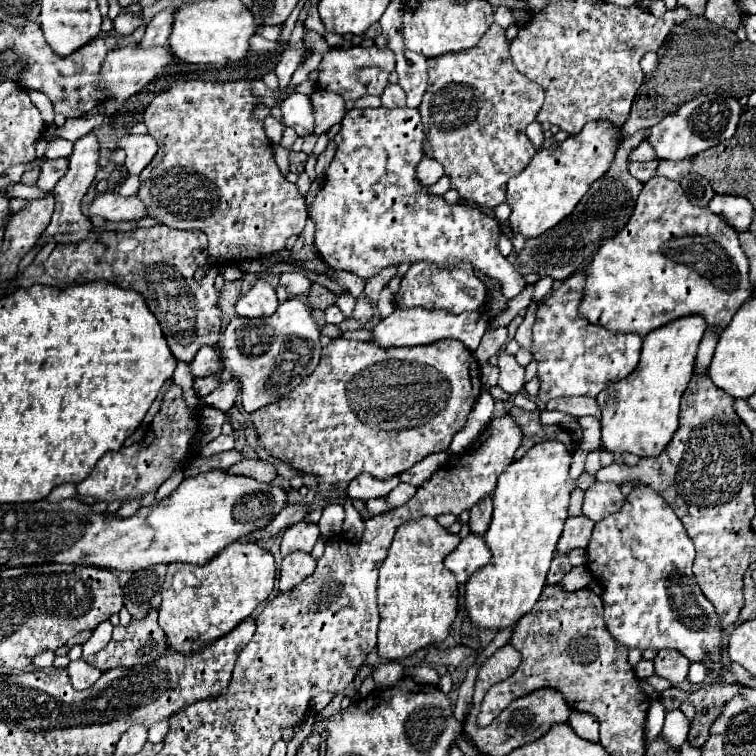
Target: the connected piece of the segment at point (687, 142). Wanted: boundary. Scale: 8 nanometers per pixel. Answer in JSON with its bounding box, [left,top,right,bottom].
[647,97,743,161]

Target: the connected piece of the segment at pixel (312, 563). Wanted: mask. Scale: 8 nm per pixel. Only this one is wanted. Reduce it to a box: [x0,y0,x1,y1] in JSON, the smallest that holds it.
[279,553,317,591]

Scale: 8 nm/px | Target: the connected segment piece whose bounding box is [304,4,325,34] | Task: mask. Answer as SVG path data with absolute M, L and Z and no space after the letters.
M314 4L309 8L307 18L304 21L304 26L306 23L306 27L309 30L314 30L315 32L319 34L323 34L325 32L325 27L319 17L317 5L318 4Z

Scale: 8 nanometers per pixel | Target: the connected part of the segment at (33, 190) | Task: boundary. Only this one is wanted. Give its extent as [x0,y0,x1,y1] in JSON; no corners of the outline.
[9,185,45,199]

